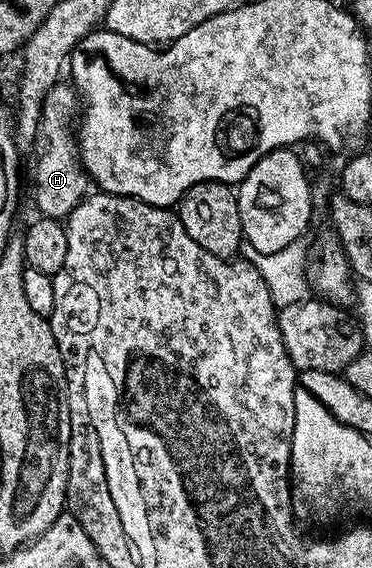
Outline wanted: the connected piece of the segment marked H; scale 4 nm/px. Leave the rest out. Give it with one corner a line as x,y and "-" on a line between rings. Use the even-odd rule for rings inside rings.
58,83
42,103
35,142
37,162
33,165
33,201
40,216
68,218
69,213
91,192
91,178
81,166
75,140
75,114
78,109
79,94
69,83

